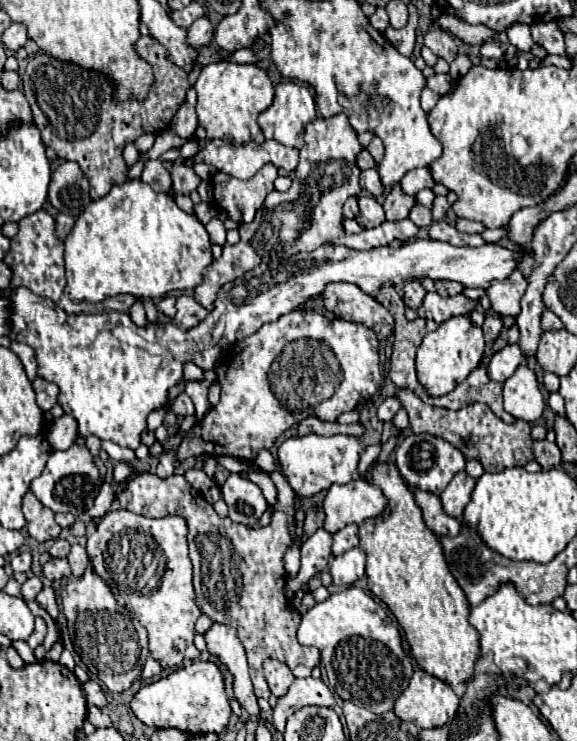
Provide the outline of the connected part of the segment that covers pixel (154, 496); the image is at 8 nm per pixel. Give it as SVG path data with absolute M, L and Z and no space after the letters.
M139 471L117 493L121 507L131 513L139 513L145 517L179 515L187 521L195 603L201 613L205 613L213 623L223 623L237 629L237 637L247 651L249 675L255 687L255 695L263 699L269 697L269 687L263 677L263 661L267 657L275 657L287 663L291 669L295 669L297 665L305 665L309 669L319 665L319 651L315 651L315 647L299 645L297 627L301 615L293 607L289 607L289 601L283 595L283 585L287 577L283 567L283 555L291 545L289 523L293 525L295 519L295 491L289 487L279 471L269 473L269 477L277 487L277 501L273 505L273 517L269 527L259 529L233 523L229 517L221 519L209 503L205 509L203 495L199 491L193 491L183 475L159 479L155 473Z

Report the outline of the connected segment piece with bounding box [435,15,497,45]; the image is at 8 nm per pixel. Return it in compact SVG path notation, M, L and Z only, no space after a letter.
M439 15L435 25L439 25L443 31L449 31L451 35L459 37L463 43L469 45L481 45L497 35L485 25L469 25L469 23L463 23L463 19L455 19L453 15Z

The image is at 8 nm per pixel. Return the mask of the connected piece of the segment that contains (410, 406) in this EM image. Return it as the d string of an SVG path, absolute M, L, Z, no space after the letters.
M399 389L397 399L407 409L409 427L413 433L417 435L429 433L449 441L453 447L457 447L463 453L465 459L479 461L483 469L489 473L497 473L507 467L521 467L535 459L531 425L527 421L517 419L513 423L503 423L485 403L471 403L457 411L451 411L445 407L433 407L423 403L413 391L407 391L407 389Z

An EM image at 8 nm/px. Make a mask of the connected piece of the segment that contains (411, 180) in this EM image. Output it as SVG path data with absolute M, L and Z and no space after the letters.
M413 169L413 171L409 171L401 181L399 181L399 187L403 189L403 193L405 195L409 195L409 197L415 197L421 189L433 189L433 185L435 185L435 181L431 179L431 173L429 173L429 169Z

